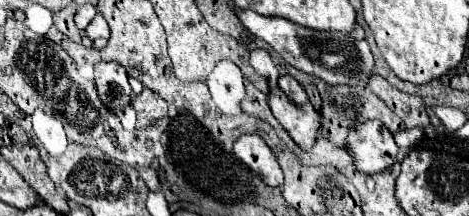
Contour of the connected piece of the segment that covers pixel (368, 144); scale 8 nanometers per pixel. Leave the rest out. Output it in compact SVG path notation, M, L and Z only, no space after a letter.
M367 121L367 129L349 129L347 151L359 173L377 173L395 163L399 147L381 121Z

